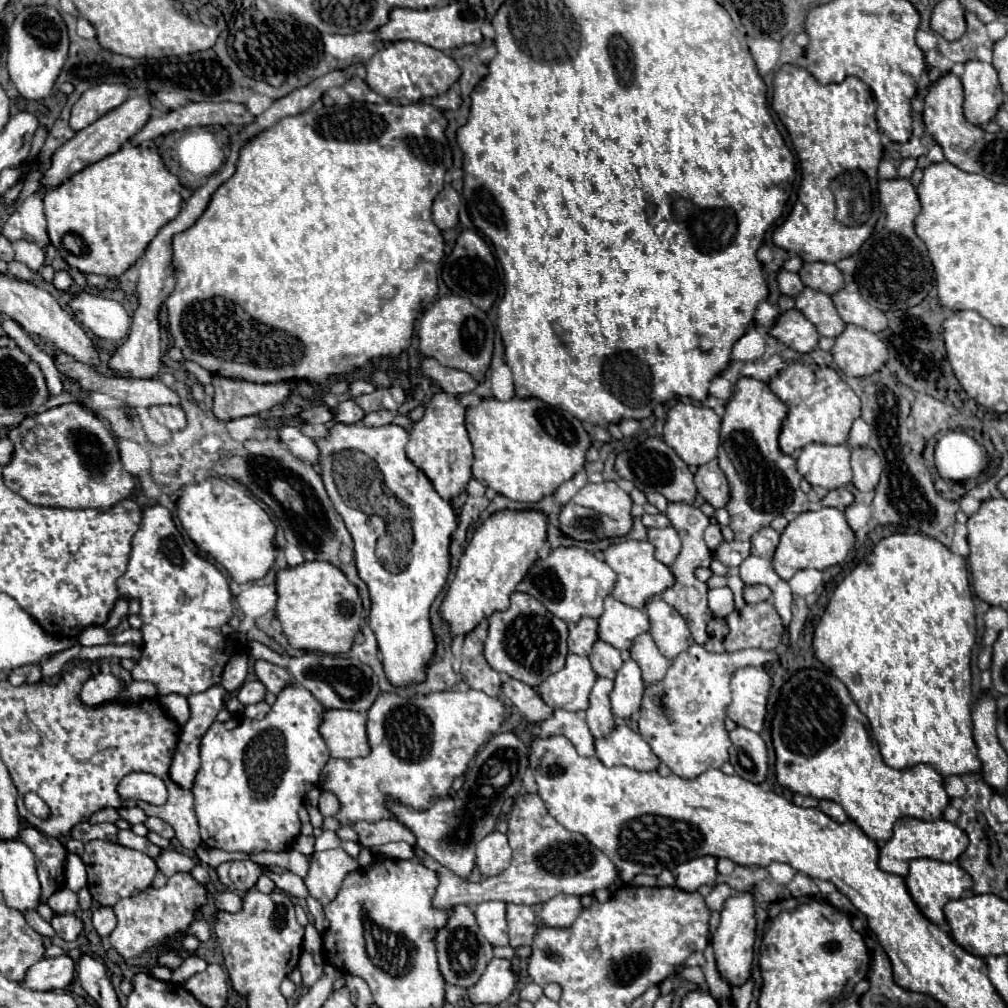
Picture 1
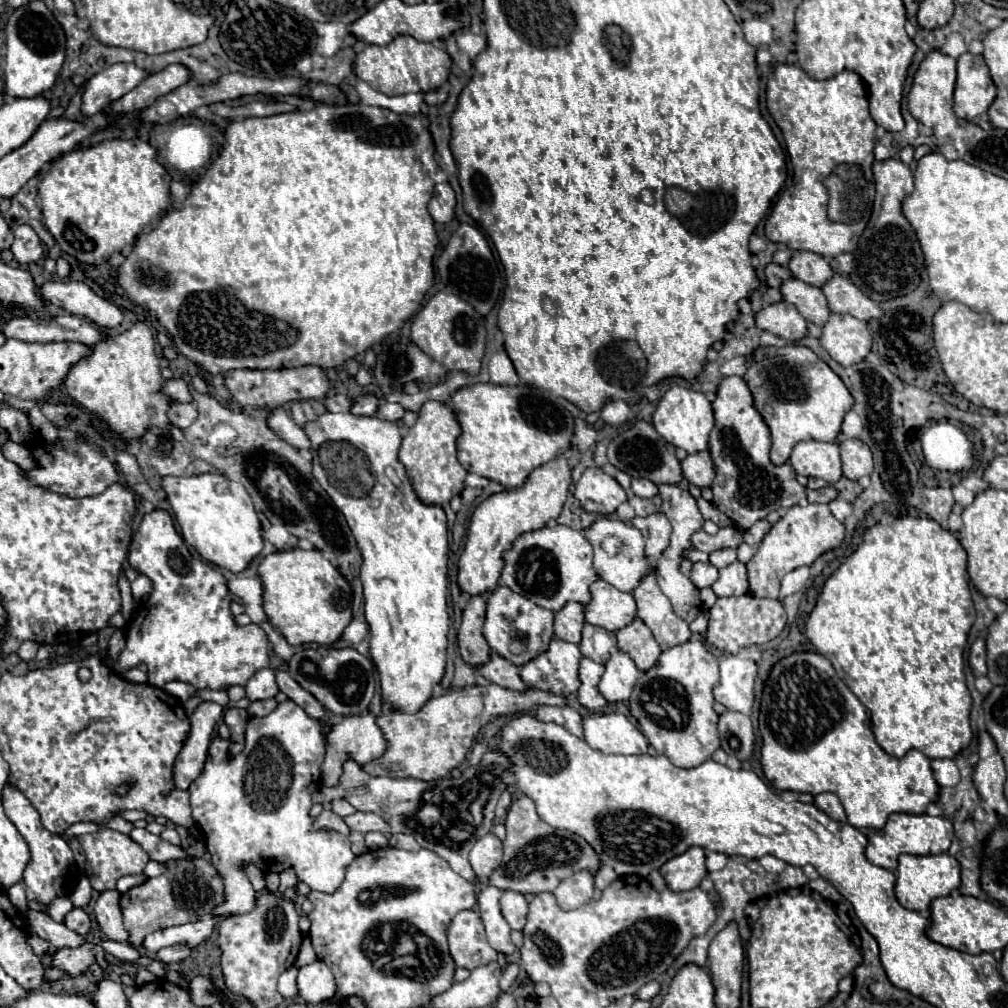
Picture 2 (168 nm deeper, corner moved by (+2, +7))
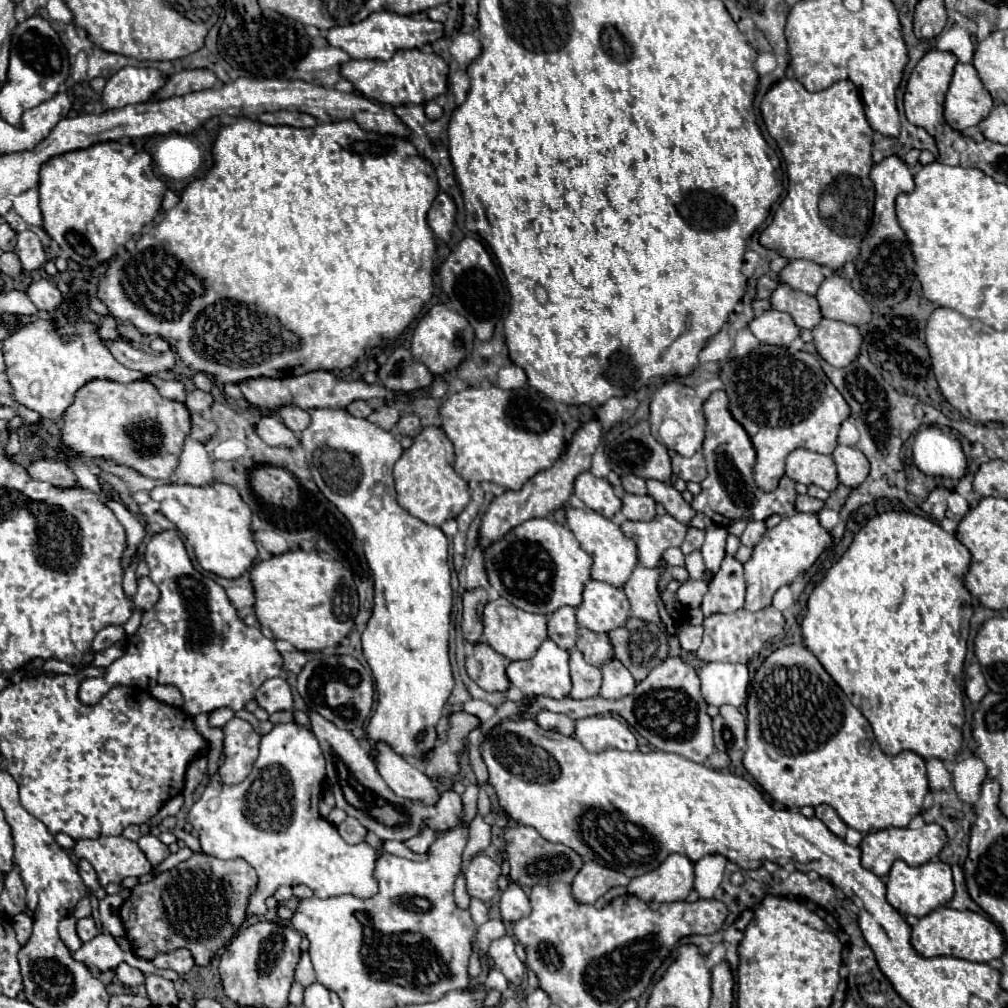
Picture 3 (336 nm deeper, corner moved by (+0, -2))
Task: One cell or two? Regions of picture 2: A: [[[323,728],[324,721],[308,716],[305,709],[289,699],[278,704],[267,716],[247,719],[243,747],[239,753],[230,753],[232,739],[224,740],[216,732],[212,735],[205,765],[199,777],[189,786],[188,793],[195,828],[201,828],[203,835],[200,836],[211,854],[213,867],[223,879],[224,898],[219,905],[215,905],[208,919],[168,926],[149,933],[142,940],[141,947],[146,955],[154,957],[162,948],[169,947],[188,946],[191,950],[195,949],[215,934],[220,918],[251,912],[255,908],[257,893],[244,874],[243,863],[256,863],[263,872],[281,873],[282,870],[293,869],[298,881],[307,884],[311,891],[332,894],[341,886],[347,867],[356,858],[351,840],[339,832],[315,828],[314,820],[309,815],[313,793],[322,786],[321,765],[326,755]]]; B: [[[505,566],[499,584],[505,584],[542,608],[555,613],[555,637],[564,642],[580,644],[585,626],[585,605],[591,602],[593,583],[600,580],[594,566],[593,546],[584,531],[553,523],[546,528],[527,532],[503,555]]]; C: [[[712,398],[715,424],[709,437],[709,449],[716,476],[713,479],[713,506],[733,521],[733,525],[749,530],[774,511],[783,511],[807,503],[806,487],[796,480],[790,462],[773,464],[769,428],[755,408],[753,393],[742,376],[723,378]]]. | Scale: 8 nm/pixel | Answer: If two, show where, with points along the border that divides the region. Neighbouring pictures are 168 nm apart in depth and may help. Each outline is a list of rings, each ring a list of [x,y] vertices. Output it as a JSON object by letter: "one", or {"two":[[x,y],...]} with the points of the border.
{"A":"one","B":{"two":[[584,605],[577,601],[568,602],[559,610],[553,612]]},"C":"one"}

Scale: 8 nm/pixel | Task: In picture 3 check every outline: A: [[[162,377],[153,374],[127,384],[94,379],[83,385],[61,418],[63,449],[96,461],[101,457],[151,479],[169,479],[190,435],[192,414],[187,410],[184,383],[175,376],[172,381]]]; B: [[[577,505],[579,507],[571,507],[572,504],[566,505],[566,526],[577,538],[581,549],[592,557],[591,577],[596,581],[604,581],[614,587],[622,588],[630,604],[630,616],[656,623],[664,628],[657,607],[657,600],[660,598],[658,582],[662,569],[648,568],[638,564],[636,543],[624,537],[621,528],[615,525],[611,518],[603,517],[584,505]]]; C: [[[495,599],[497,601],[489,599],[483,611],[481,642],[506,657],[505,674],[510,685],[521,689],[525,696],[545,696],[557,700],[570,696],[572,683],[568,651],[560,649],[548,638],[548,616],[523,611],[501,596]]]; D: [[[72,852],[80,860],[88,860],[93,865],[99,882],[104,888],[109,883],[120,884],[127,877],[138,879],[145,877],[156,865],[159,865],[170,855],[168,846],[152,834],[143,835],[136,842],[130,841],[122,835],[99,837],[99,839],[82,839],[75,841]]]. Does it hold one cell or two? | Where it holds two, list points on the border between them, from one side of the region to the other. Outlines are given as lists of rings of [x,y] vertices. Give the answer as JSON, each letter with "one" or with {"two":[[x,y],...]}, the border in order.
{"A":{"two":[[146,377],[162,396],[185,404]]},"B":{"two":[[638,564],[631,571],[622,588]]},"C":{"two":[[548,638],[535,650],[531,657],[507,662]]},"D":{"two":[[135,842],[145,855],[153,868]]}}

